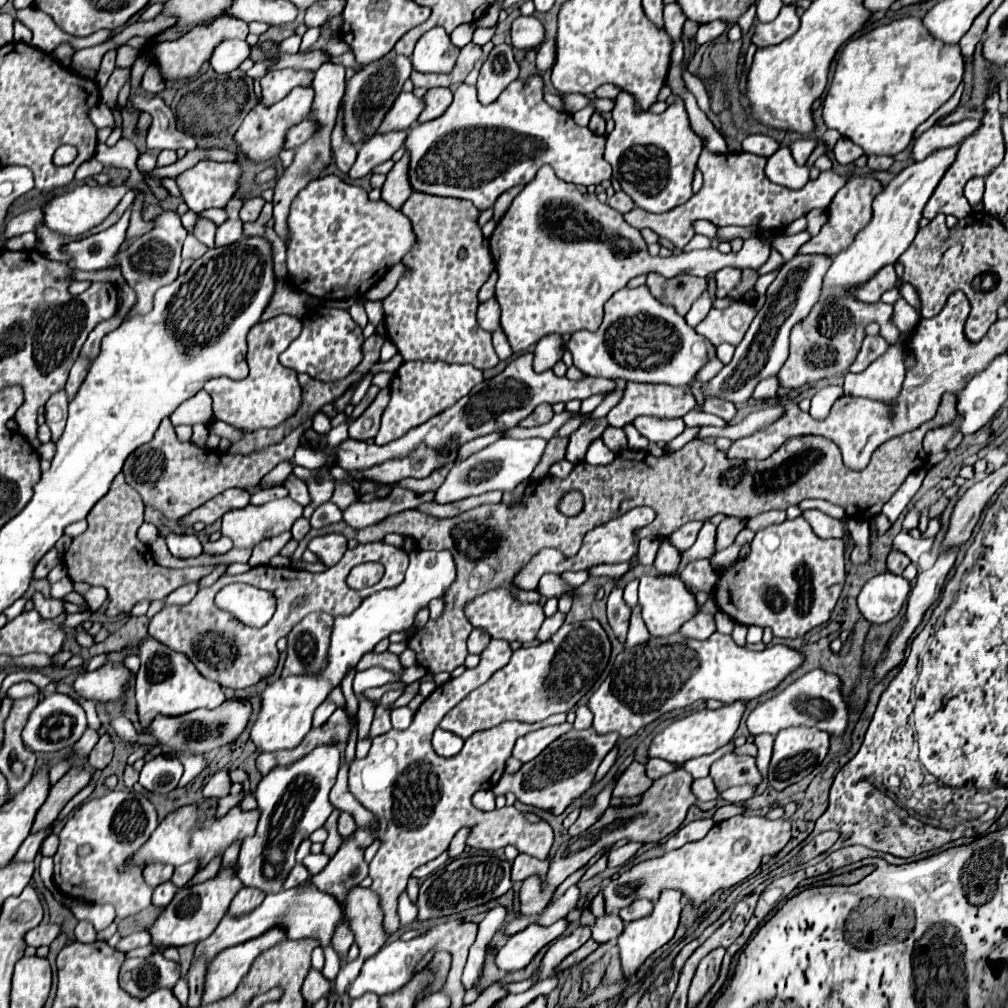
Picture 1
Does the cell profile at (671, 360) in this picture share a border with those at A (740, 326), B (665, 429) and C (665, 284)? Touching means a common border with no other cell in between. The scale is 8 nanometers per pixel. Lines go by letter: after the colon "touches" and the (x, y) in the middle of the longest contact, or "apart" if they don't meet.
A: touches (704, 336)
B: apart
C: touches (662, 302)

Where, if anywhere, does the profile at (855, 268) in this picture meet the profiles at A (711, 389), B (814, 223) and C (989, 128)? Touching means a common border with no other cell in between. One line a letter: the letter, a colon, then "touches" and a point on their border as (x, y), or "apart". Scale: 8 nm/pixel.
A: touches (824, 275)
B: apart
C: touches (939, 180)

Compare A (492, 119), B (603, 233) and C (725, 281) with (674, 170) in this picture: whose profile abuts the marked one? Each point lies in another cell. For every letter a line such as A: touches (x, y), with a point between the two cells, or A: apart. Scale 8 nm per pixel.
A: touches (605, 158)
B: apart
C: apart

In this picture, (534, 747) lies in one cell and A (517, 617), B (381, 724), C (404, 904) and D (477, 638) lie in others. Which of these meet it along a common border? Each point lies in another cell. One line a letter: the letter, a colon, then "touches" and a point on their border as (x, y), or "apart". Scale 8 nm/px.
A: apart
B: apart
C: apart
D: touches (532, 731)

